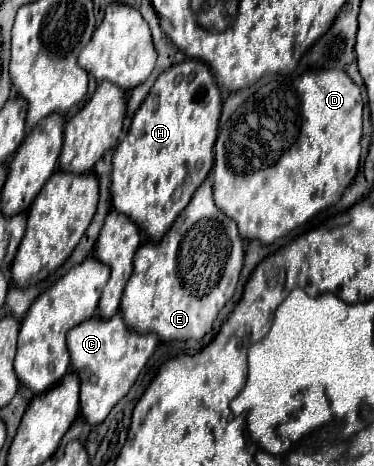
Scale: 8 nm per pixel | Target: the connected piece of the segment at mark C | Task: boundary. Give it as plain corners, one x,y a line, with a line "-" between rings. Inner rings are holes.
119,312
109,320
99,316
89,318
69,332
67,346
71,352
71,366
81,376
81,414
89,424
101,424
111,408
129,392
155,352
157,342
159,338
153,334
139,334
127,328

